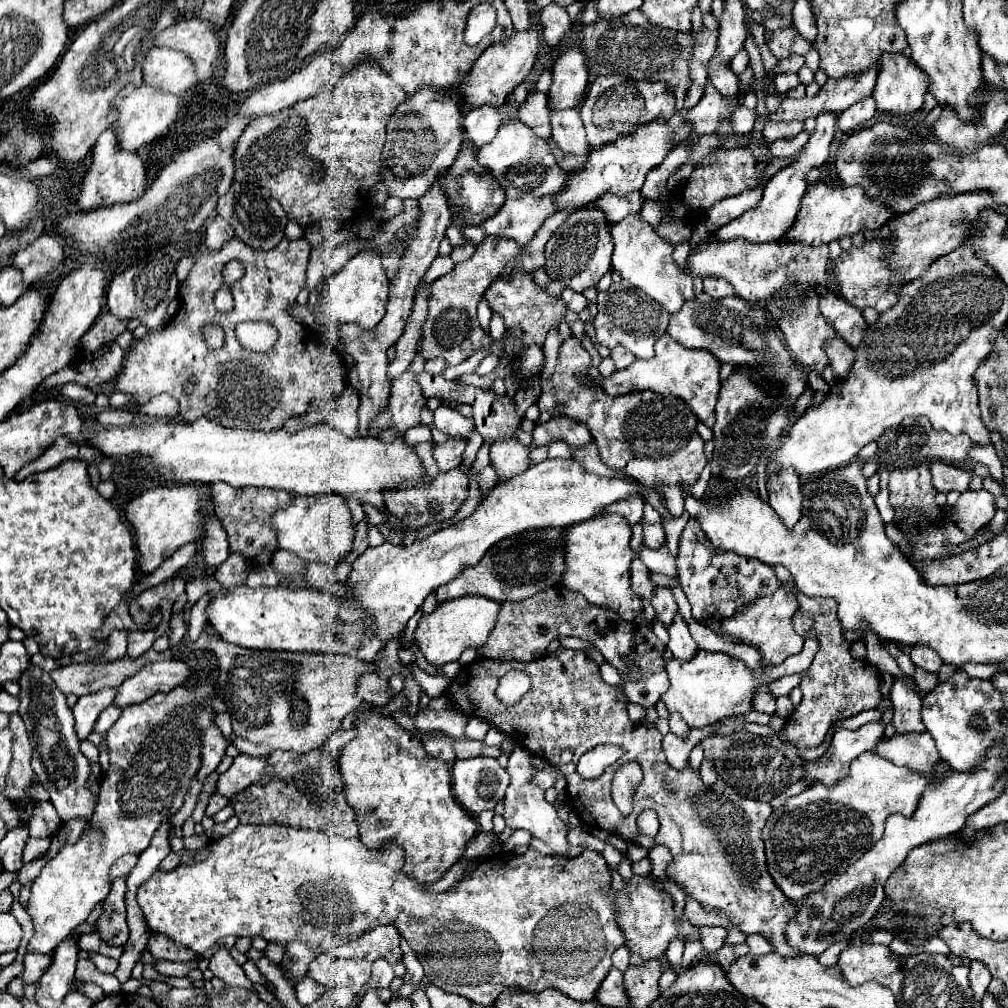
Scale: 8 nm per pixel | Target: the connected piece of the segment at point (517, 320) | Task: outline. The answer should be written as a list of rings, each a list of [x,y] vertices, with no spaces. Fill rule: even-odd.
[[[515,271],[509,277],[497,277],[489,289],[483,293],[483,299],[489,303],[491,311],[497,313],[505,321],[505,329],[515,333],[521,329],[521,353],[525,353],[531,345],[537,345],[543,349],[545,339],[551,329],[559,329],[559,323],[565,317],[565,303],[559,297],[551,297],[545,293],[543,287],[537,287],[531,281],[529,273]]]

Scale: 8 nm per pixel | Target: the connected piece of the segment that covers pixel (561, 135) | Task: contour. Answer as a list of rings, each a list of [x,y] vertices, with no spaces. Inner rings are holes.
[[[551,109],[551,129],[551,139],[561,151],[571,155],[589,151],[579,109]]]

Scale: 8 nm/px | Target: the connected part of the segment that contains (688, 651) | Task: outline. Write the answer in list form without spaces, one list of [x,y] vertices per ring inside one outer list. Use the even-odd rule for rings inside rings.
[[[675,615],[675,621],[667,627],[669,631],[669,643],[667,643],[667,649],[673,653],[673,657],[677,659],[691,659],[695,655],[695,649],[697,643],[693,641],[693,637],[689,635],[689,629],[687,629],[687,623],[683,621],[681,615]]]

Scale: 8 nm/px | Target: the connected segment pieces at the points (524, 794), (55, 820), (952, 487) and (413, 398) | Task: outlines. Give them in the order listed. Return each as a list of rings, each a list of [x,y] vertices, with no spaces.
[[[515,747],[511,751],[509,757],[509,765],[507,765],[507,773],[511,775],[511,785],[505,793],[505,819],[506,825],[511,829],[527,829],[533,833],[533,837],[545,841],[547,845],[553,847],[555,855],[567,855],[567,825],[557,817],[557,811],[551,803],[545,801],[545,791],[533,781],[533,767],[531,767],[531,753],[523,747]]]
[[[35,801],[27,827],[31,837],[51,837],[61,827],[61,819],[49,801]]]
[[[943,461],[931,463],[931,475],[933,475],[935,489],[943,491],[943,493],[949,493],[949,491],[965,493],[969,489],[969,483],[971,483],[971,477],[973,477],[971,471],[959,469],[955,465],[947,465]]]
[[[407,369],[407,373],[391,381],[389,411],[393,413],[393,419],[389,427],[395,427],[399,433],[405,433],[409,427],[421,423],[421,409],[425,405],[425,397],[415,377],[417,375]]]

